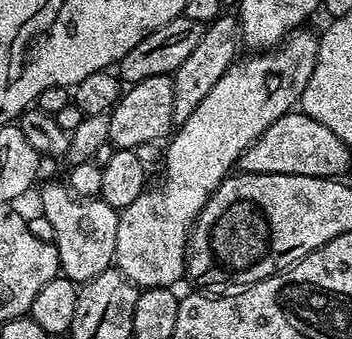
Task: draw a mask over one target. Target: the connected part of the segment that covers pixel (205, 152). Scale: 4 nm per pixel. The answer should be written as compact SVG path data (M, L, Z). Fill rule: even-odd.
M301 27L288 34L279 45L263 51L253 52L252 57L237 60L228 69L226 75L222 75L222 79L218 79L218 83L214 83L214 87L210 87L210 92L206 94L206 99L202 99L202 103L198 103L198 107L194 107L190 119L186 119L186 123L182 123L171 134L170 140L167 142L168 150L164 153L164 178L161 179L160 185L153 184L151 187L145 188L142 195L138 195L138 199L134 199L134 203L130 203L130 207L119 210L120 218L118 219L118 243L114 243L114 251L116 252L115 268L119 269L121 275L130 280L140 289L153 289L154 287L162 287L167 289L175 286L179 277L183 278L186 273L186 258L188 256L188 242L192 226L196 224L196 216L202 211L202 207L210 199L210 195L224 181L225 177L233 172L234 166L239 162L242 154L251 147L252 142L256 138L262 136L266 131L266 127L270 127L270 123L274 123L278 119L282 119L282 115L293 112L297 108L302 91L306 91L306 83L310 83L310 75L314 71L314 63L318 59L318 47L320 46L319 36L314 32L311 33L308 27Z

